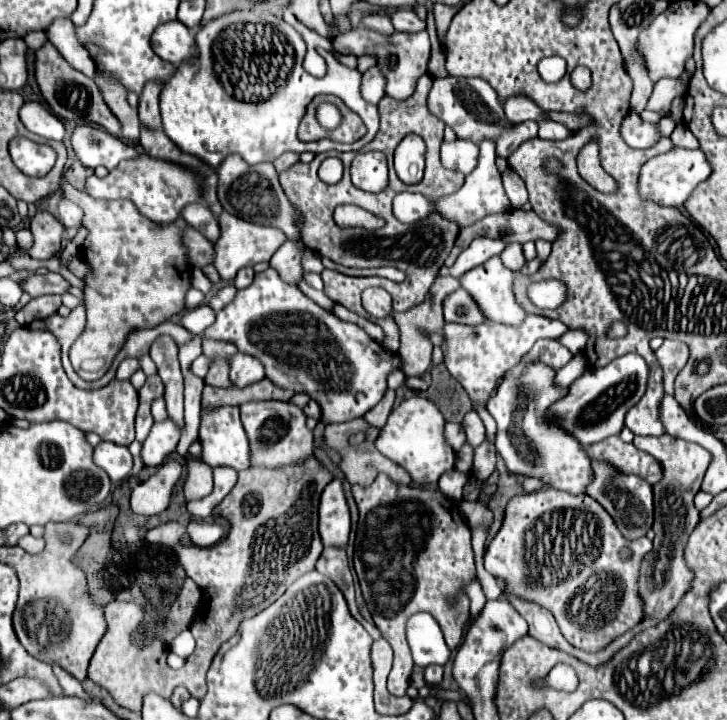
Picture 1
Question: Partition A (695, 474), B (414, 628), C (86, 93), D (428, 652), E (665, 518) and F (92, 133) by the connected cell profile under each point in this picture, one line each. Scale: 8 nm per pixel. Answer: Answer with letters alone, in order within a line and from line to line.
A E
B D
C
F

